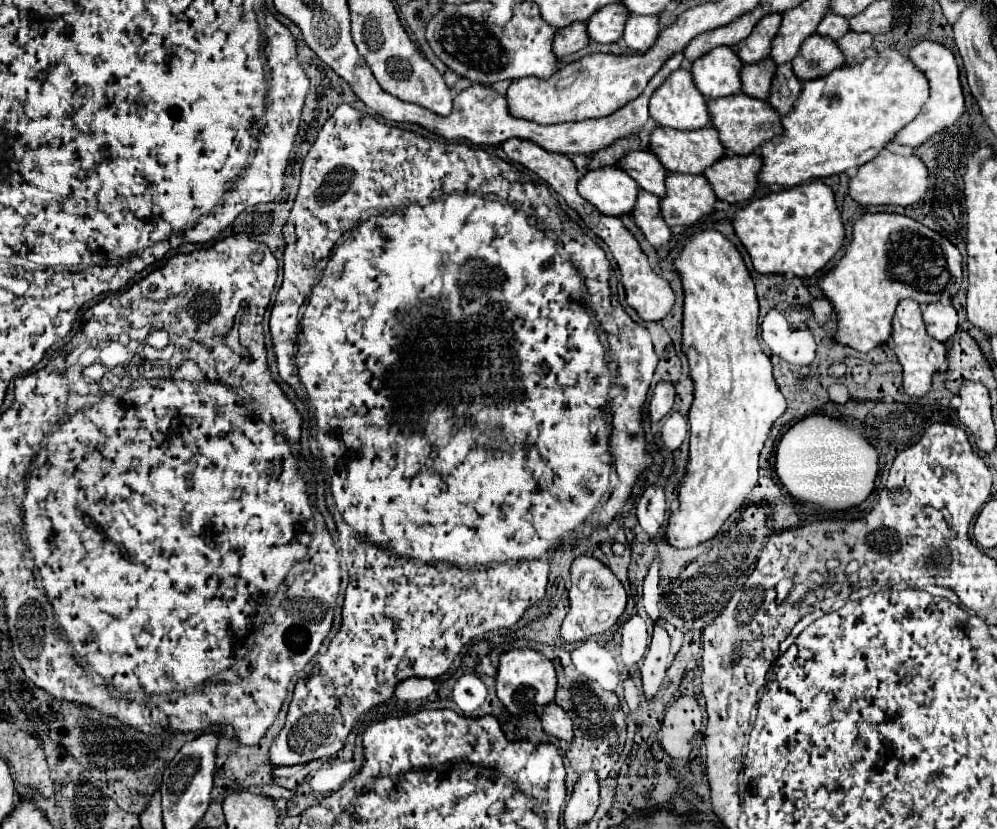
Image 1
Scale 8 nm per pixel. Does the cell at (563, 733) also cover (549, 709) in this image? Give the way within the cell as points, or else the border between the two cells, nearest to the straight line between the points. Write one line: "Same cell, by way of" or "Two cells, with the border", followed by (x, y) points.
Same cell, by way of (559, 720)

